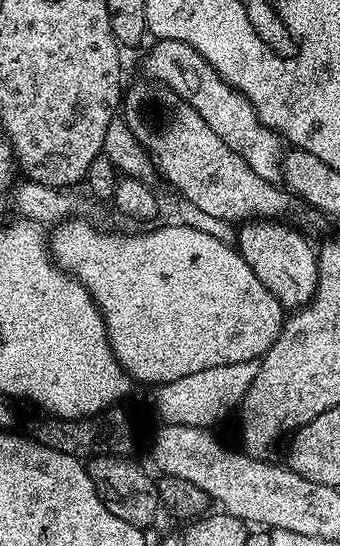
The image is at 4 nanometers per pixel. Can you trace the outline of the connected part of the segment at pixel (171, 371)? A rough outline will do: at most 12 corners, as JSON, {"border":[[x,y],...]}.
{"border":[[66,219],[127,376],[158,387],[262,358],[283,306],[182,223]]}

